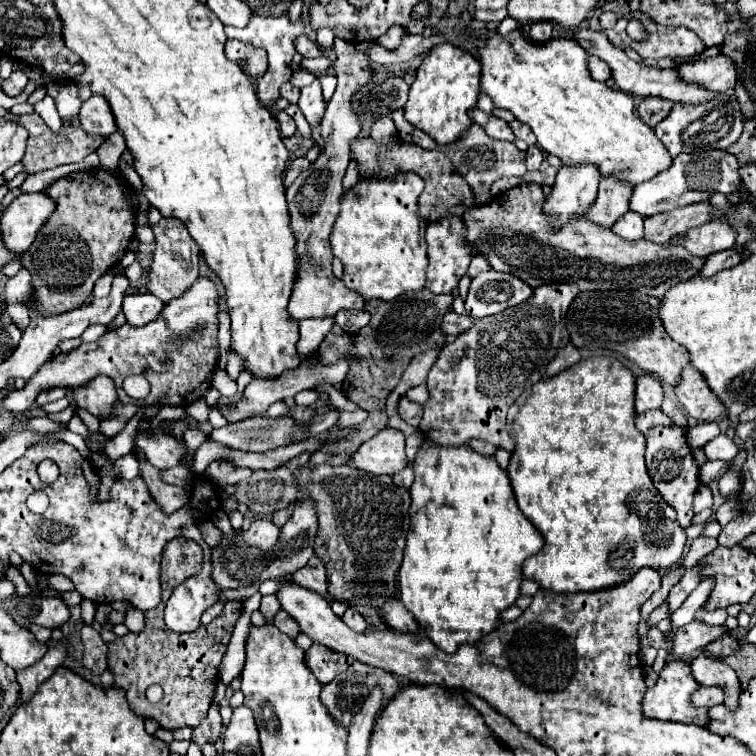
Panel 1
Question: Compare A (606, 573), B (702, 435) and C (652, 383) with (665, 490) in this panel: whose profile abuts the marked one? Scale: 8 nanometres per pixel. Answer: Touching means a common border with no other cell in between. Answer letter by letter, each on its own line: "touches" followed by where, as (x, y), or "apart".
A: touches (650, 476)
B: touches (687, 441)
C: touches (648, 410)

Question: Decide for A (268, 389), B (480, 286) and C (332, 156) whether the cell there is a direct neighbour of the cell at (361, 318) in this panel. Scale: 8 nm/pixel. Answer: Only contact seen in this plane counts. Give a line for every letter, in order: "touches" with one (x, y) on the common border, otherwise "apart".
A: touches (343, 330)
B: apart
C: touches (348, 308)

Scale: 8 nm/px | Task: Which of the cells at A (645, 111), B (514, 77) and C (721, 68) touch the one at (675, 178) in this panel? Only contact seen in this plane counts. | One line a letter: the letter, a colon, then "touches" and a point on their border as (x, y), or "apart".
A: apart
B: touches (656, 174)
C: apart

